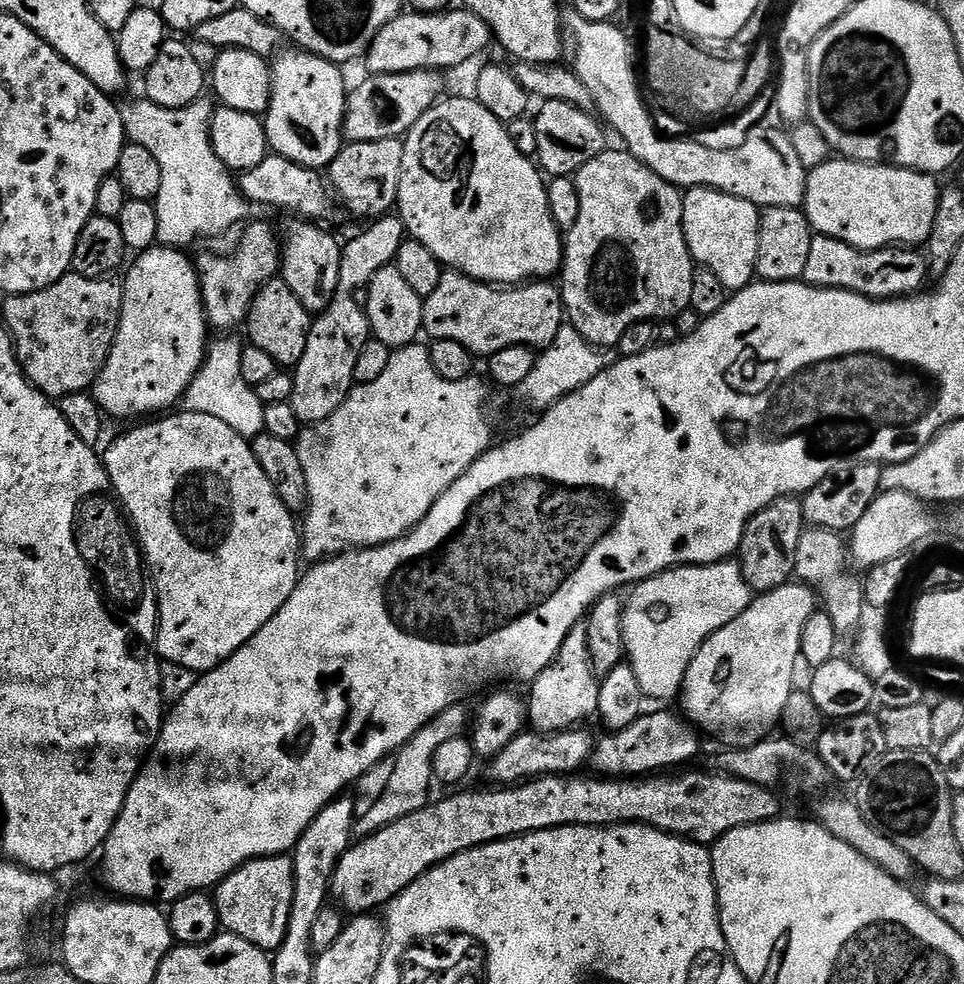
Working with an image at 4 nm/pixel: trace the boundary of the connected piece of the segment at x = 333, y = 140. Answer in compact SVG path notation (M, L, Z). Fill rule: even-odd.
M303 50L281 51L271 61L272 97L268 111L263 113L262 119L268 147L277 156L290 158L290 162L301 164L307 168L317 170L327 169L329 164L340 153L346 141L344 139L344 115L348 105L349 89L344 88L344 76L341 65L331 64L312 52Z

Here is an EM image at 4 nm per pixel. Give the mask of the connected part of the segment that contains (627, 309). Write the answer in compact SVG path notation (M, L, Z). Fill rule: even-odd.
M605 150L576 171L578 198L582 201L578 222L566 233L564 262L558 273L567 323L573 324L597 348L615 349L622 334L643 320L671 320L690 306L696 268L684 233L684 198L681 189L658 178L627 150Z

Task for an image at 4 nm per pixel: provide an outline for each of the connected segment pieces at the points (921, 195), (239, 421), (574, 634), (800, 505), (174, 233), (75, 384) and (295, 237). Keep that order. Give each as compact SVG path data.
M829 158L822 166L808 173L808 185L802 211L812 224L813 233L844 240L855 248L891 248L893 246L920 246L927 241L938 214L942 199L937 177L912 168L893 168L890 164L862 164L847 158Z
M228 334L216 345L214 343L207 349L207 356L198 369L189 388L185 390L182 399L182 408L185 412L197 412L210 418L218 418L218 422L226 422L234 434L243 440L252 441L254 437L261 436L264 432L266 405L258 398L254 388L251 388L242 378L242 350L245 345L235 340L235 335Z
M581 622L572 627L570 634L566 634L566 642L562 642L550 666L546 666L546 670L531 681L532 693L526 696L529 725L541 734L551 734L575 729L591 716L593 719L598 713L600 682L601 677L597 676L590 662L588 625Z
M783 496L766 506L744 527L738 563L748 587L759 594L778 590L789 583L796 570L798 542L805 530L804 501L796 496Z
M147 98L139 99L123 105L120 113L125 137L150 150L158 166L162 166L162 190L158 190L154 201L159 243L166 248L183 249L184 244L192 244L203 236L220 236L231 228L239 229L249 219L250 205L240 193L233 173L214 154L210 142L213 101L201 98L190 102L190 106L163 108Z
M69 274L54 282L54 286L30 294L9 296L3 301L3 327L12 336L16 361L20 363L20 369L24 371L24 376L31 382L32 387L40 389L40 393L49 398L78 396L92 388L96 376L107 362L111 344L115 342L122 314L123 292L124 286L119 279L95 280Z
M303 218L293 219L293 224L282 232L282 263L279 275L286 286L294 290L294 298L310 314L319 314L330 306L338 290L341 241L335 240L319 223Z

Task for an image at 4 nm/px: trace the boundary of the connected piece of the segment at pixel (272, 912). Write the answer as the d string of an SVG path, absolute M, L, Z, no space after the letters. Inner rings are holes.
M291 855L263 856L261 860L249 860L216 885L214 899L223 931L246 938L246 942L254 942L254 946L266 953L275 953L286 938L286 926L290 926L290 906L294 902Z

